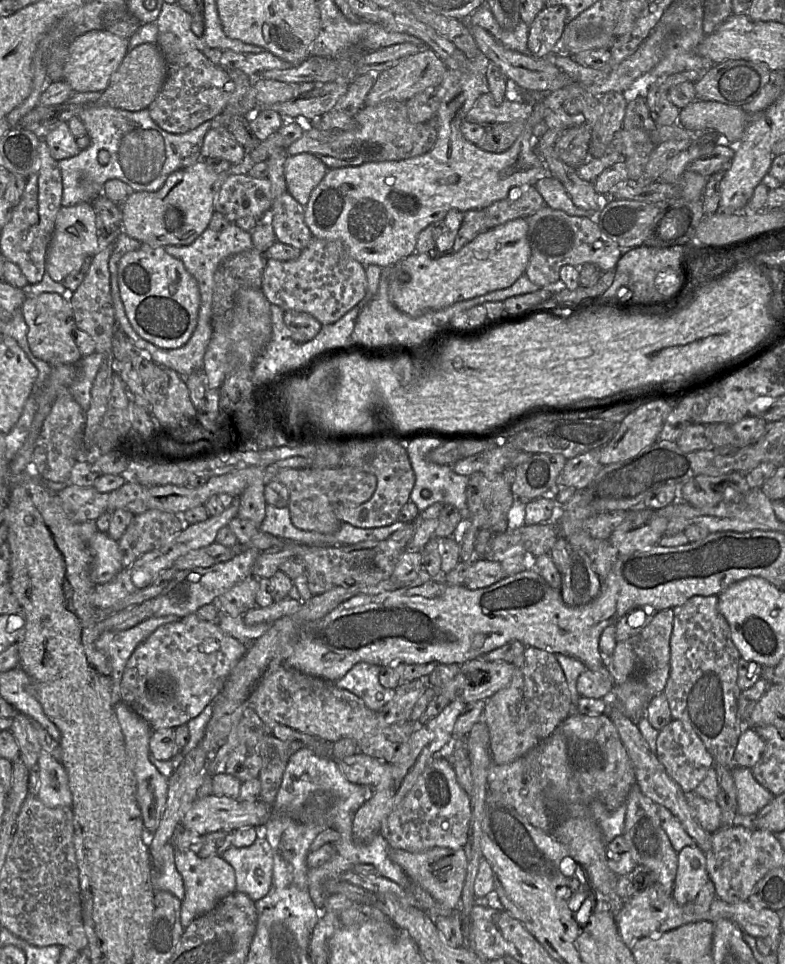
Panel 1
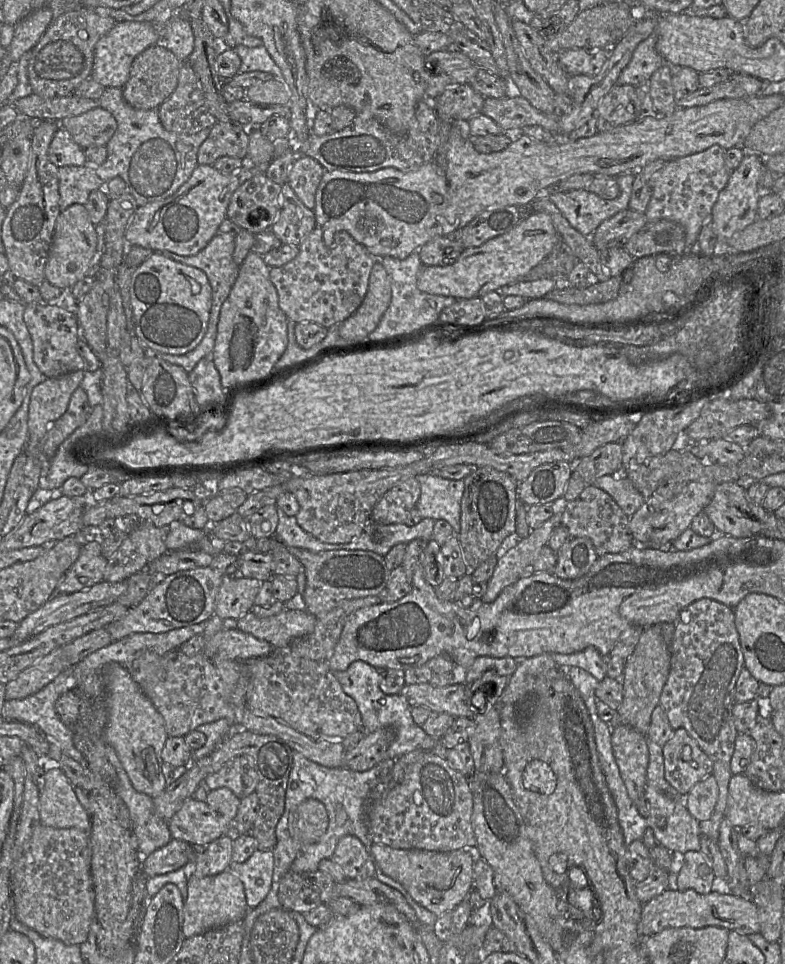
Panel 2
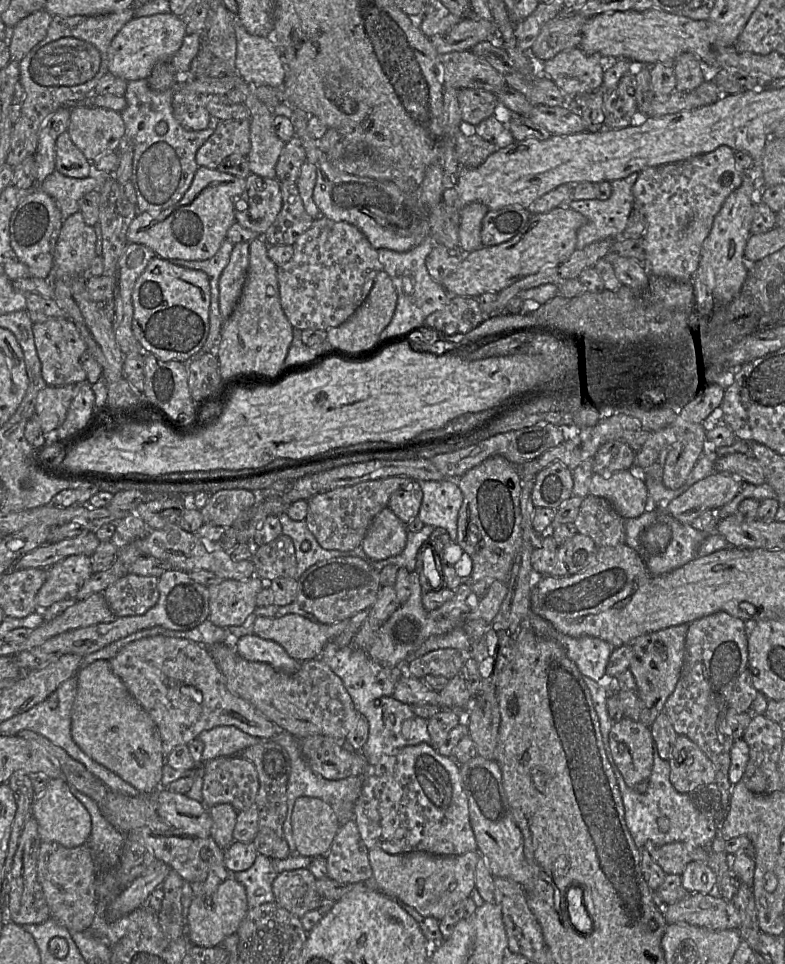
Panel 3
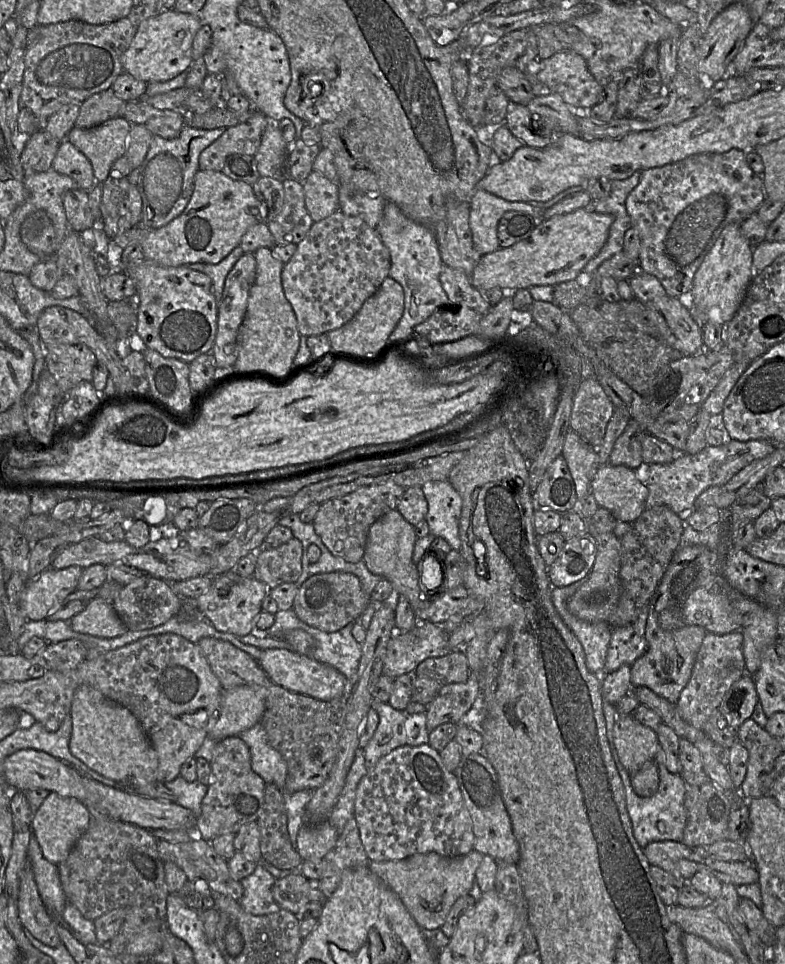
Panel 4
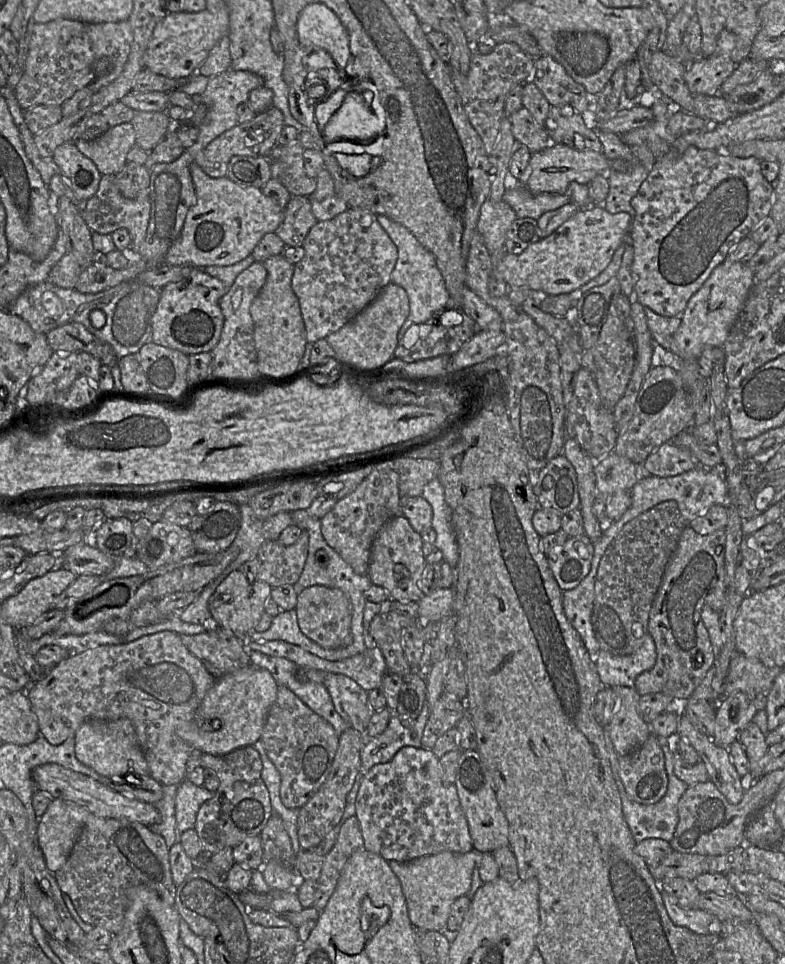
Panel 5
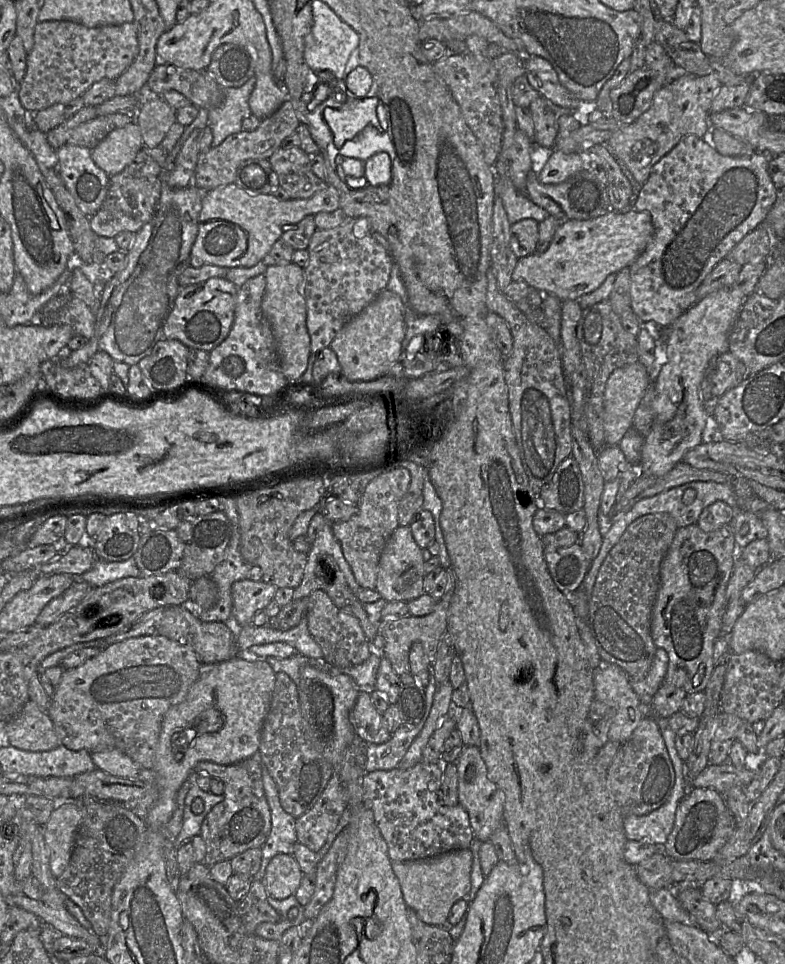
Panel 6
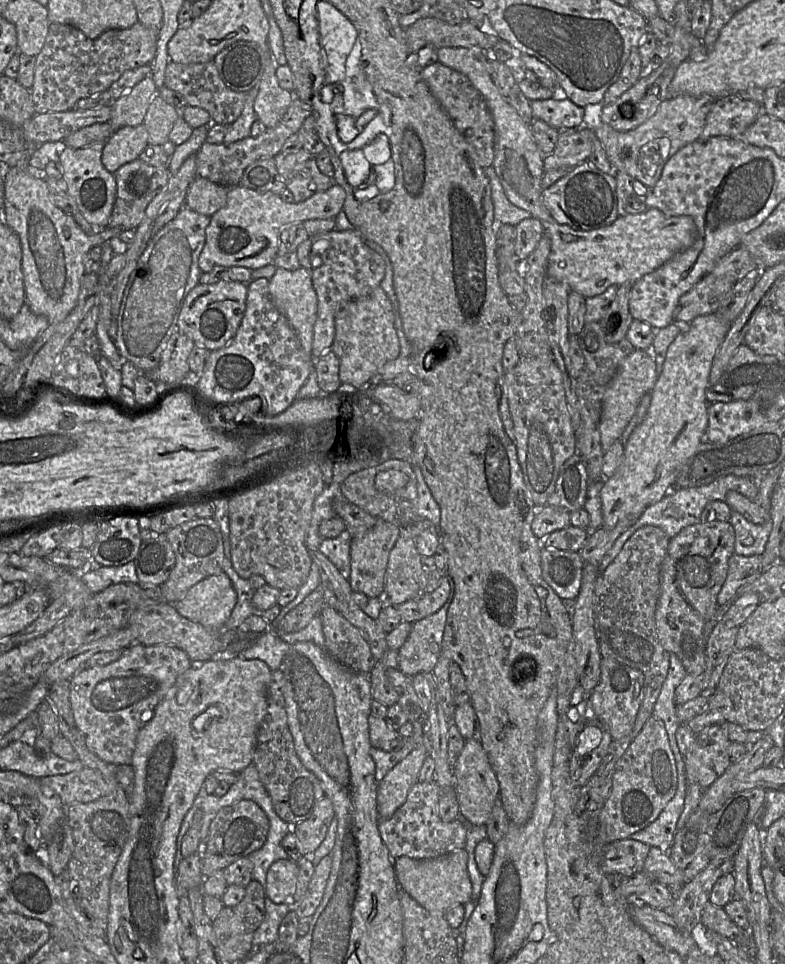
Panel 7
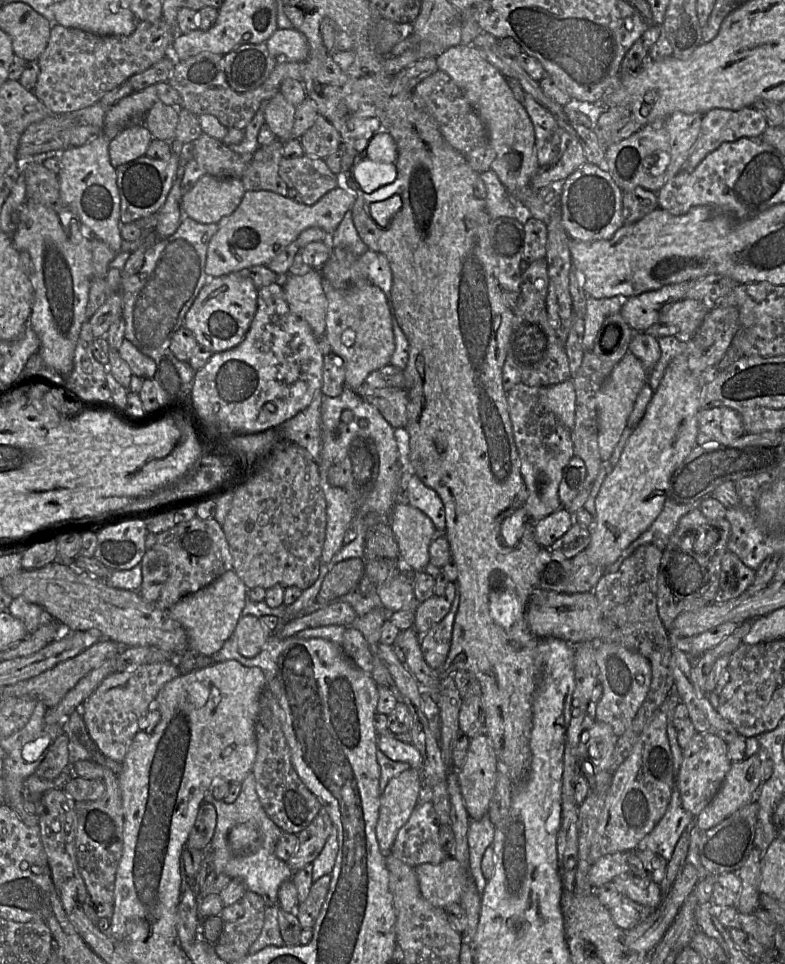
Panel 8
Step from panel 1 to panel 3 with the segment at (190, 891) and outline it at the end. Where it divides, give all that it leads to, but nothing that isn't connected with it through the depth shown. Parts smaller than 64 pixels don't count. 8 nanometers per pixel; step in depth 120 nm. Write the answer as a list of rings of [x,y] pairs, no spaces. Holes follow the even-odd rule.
[[[232,876],[222,881],[212,896],[211,903],[193,896],[187,918],[185,935],[190,943],[201,947],[221,945],[224,939],[237,932],[237,929],[248,912],[247,895],[244,886]]]

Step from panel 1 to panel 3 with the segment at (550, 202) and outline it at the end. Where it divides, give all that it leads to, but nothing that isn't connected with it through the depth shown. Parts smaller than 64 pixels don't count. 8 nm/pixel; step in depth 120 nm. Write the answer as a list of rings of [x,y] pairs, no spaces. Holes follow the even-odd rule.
[[[634,172],[628,177],[614,180],[612,184],[612,195],[609,199],[570,200],[566,205],[581,213],[587,219],[586,224],[577,231],[577,248],[583,249],[591,243],[605,240],[618,239],[623,236],[631,211],[634,207],[633,186],[636,183],[639,172]]]

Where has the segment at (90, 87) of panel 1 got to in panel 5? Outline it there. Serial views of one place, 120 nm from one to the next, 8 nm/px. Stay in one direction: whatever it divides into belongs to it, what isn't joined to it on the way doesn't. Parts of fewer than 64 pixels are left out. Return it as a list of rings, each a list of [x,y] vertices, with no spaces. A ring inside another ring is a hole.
[[[224,3],[198,13],[167,13],[156,25],[144,55],[145,69],[184,81],[198,72],[209,52],[229,31],[229,10]]]

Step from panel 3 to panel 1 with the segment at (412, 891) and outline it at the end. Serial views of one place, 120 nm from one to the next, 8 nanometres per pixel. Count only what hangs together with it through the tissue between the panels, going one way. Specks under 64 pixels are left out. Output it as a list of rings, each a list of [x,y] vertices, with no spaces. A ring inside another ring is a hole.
[[[390,848],[389,857],[393,863],[404,871],[412,883],[427,891],[445,908],[457,910],[467,873],[467,858],[463,848],[432,848],[420,852]]]

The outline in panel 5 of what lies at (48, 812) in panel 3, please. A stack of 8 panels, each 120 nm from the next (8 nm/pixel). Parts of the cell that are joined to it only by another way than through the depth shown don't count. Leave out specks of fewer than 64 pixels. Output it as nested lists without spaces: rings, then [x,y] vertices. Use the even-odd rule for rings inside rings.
[[[53,798],[46,812],[38,819],[37,844],[44,854],[47,868],[53,874],[66,863],[90,814],[90,811],[84,806],[61,798]]]

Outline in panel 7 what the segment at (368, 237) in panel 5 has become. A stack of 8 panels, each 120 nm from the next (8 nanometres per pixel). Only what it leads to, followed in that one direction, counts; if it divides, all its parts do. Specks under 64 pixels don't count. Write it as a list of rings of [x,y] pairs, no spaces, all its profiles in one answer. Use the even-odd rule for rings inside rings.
[[[356,230],[319,233],[310,236],[312,243],[311,263],[319,258],[321,264],[312,268],[312,284],[317,294],[317,319],[314,324],[312,343],[313,358],[331,350],[335,337],[337,313],[351,300],[367,295],[380,286],[385,275],[385,261],[374,250],[369,248],[363,237]]]

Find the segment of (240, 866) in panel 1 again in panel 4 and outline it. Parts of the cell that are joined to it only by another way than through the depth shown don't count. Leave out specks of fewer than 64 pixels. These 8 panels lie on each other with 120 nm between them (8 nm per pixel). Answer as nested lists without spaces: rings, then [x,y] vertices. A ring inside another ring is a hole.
[[[258,863],[251,875],[239,881],[244,889],[243,896],[238,900],[243,910],[251,915],[266,915],[281,910],[271,893],[276,880]]]

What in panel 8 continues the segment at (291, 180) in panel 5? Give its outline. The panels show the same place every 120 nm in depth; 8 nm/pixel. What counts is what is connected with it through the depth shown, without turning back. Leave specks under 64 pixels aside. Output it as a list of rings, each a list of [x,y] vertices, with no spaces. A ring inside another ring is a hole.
[[[306,154],[297,158],[281,157],[279,175],[288,188],[295,189],[300,194],[301,203],[305,205],[316,203],[326,193],[343,185],[341,177],[332,173],[323,159]]]

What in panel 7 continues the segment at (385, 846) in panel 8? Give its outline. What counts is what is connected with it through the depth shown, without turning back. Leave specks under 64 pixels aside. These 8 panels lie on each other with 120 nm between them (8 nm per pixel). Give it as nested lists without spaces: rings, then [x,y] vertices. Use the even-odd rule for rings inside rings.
[[[424,745],[416,746],[378,782],[376,800],[380,820],[388,820],[404,804],[409,790],[418,782],[427,756]]]

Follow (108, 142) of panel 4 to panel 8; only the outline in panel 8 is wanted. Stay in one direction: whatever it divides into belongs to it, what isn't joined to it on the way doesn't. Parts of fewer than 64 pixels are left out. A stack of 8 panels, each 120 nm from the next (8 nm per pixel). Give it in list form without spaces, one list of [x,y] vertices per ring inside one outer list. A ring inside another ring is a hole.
[[[143,124],[128,125],[109,144],[110,162],[114,168],[145,156],[153,137]]]

